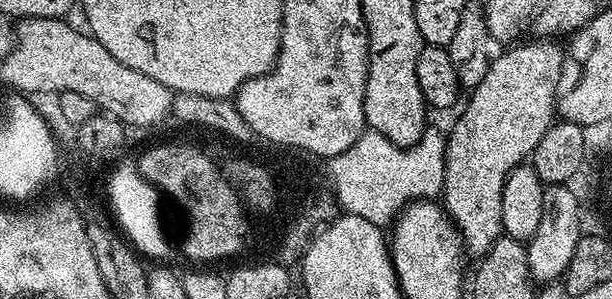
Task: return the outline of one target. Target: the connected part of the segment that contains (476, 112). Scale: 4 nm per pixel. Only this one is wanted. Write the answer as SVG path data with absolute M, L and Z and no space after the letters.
M543 37L539 43L523 43L500 50L497 61L489 65L489 73L481 80L481 85L470 88L471 100L462 104L463 112L451 127L451 135L446 136L445 181L441 206L455 222L459 236L463 238L464 248L475 257L481 257L503 235L501 225L501 193L505 181L513 168L520 166L537 149L537 141L545 137L557 119L557 91L555 86L563 75L563 51L558 42Z

